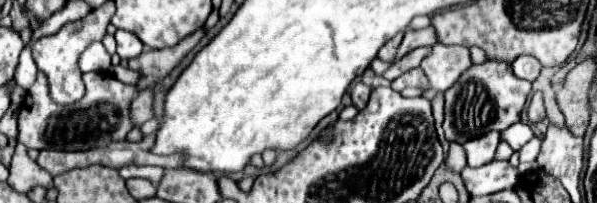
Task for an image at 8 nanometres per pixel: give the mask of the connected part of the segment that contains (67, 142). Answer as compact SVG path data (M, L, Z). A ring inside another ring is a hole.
M39 72L19 110L17 142L35 150L91 150L95 146L107 146L107 142L125 140L127 132L133 128L129 104L137 94L137 86L119 82L111 72L87 72L83 74L83 82L87 88L85 96L71 106L59 106L49 96L45 74Z

